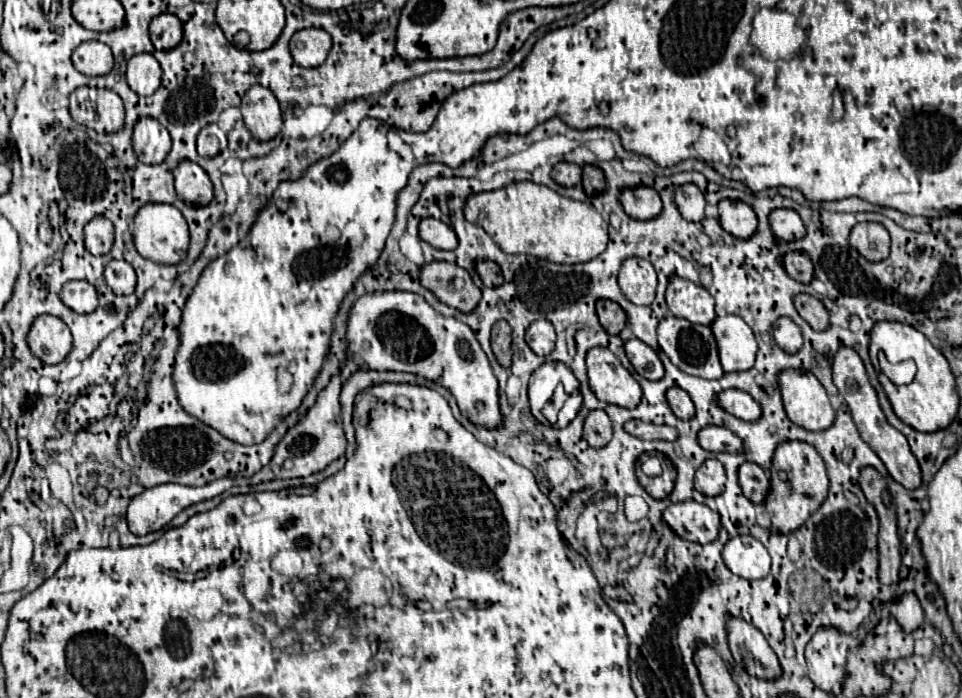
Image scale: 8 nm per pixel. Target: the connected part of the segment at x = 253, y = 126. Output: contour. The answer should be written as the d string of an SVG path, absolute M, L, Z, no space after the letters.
M262 85L250 87L250 91L242 99L240 113L244 117L248 131L258 141L270 141L282 129L280 105L274 93Z

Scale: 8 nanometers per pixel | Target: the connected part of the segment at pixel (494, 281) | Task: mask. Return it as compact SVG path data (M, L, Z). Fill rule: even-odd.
M484 261L484 263L478 263L476 265L476 271L480 273L482 277L482 283L486 287L500 287L504 283L504 277L502 277L502 271L496 263L492 261Z

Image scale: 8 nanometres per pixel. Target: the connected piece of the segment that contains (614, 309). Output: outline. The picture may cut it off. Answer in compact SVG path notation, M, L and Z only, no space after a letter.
M600 299L596 303L596 311L598 311L598 319L608 335L618 335L626 327L626 313L618 303Z

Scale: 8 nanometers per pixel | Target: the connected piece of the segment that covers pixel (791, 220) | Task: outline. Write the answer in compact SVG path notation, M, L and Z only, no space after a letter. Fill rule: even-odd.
M776 209L770 215L770 225L780 241L796 241L806 235L806 227L794 209Z

